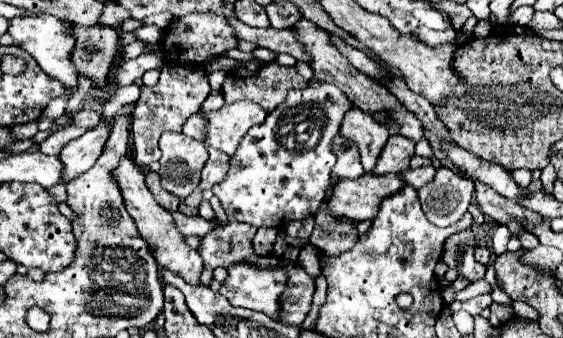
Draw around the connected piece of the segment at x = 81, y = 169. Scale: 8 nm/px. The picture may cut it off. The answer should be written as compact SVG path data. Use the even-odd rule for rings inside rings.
M100 123L94 129L88 129L82 137L70 141L62 149L60 159L64 163L64 181L70 181L70 179L86 173L96 163L96 159L104 151L108 133L110 133L110 125Z

